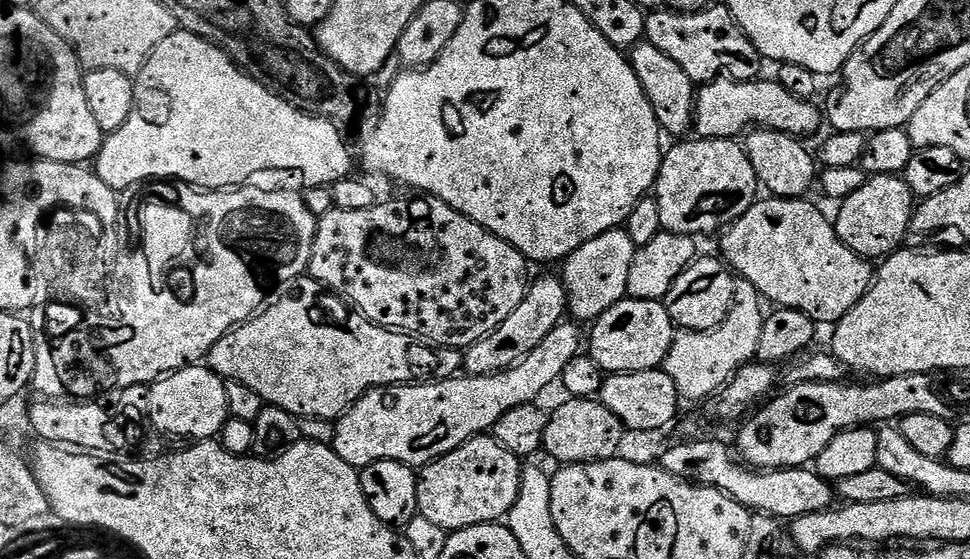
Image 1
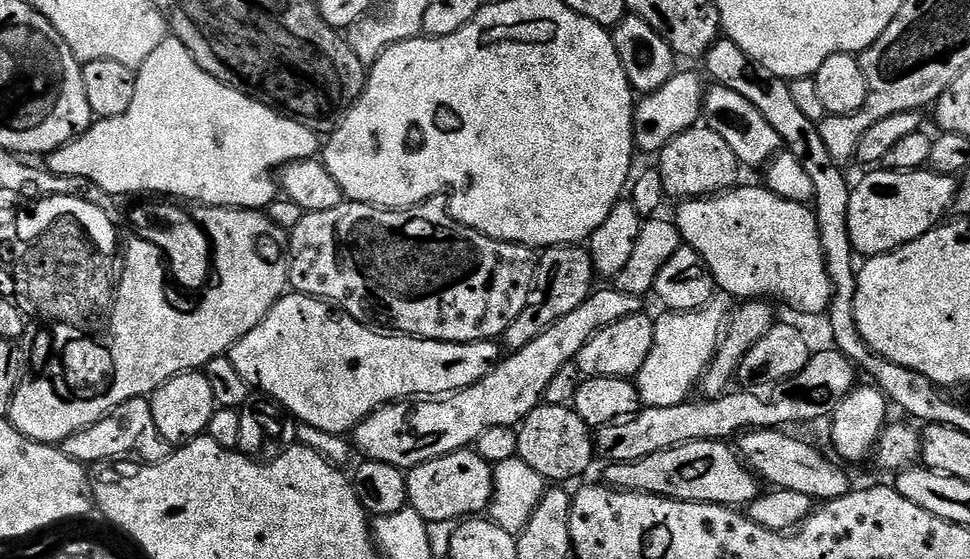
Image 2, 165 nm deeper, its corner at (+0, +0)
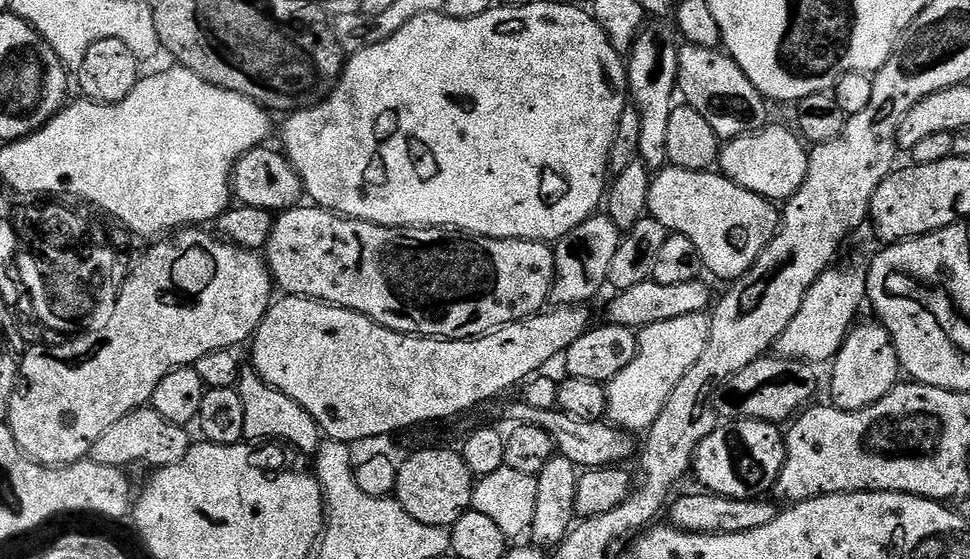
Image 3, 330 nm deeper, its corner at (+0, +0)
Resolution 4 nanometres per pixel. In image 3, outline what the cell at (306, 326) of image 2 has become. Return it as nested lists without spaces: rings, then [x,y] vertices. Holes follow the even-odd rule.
[[[281,295],[275,302],[269,304],[268,313],[262,318],[262,322],[256,327],[256,334],[250,341],[252,348],[251,367],[260,375],[264,383],[271,388],[277,388],[282,394],[286,394],[306,414],[310,414],[314,422],[318,425],[321,433],[327,439],[338,440],[345,446],[352,446],[355,440],[372,440],[375,436],[388,436],[391,432],[400,432],[403,428],[412,428],[415,424],[428,424],[431,420],[448,420],[451,416],[456,416],[459,412],[468,412],[471,408],[476,408],[479,404],[484,404],[487,400],[492,400],[495,396],[500,396],[503,392],[508,392],[512,387],[523,385],[524,381],[537,375],[552,359],[559,357],[568,351],[568,347],[582,334],[587,332],[593,323],[592,316],[584,306],[556,306],[549,310],[541,311],[539,314],[521,320],[519,324],[507,324],[505,328],[497,328],[495,332],[488,333],[487,336],[477,336],[475,340],[437,340],[427,336],[403,336],[401,332],[395,332],[389,328],[383,328],[380,324],[375,324],[370,318],[366,318],[357,312],[351,312],[345,308],[336,308],[332,304],[321,304],[318,300],[307,300],[301,296]]]

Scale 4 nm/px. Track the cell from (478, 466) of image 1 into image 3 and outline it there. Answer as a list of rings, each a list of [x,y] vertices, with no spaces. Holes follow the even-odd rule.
[[[424,448],[421,452],[416,452],[405,464],[401,463],[396,469],[396,491],[394,498],[414,518],[417,525],[428,528],[451,529],[453,524],[462,518],[464,513],[472,508],[472,489],[474,487],[474,477],[466,466],[463,455],[459,451],[451,452],[448,448]]]

